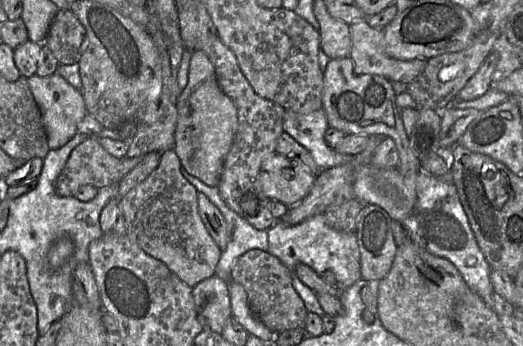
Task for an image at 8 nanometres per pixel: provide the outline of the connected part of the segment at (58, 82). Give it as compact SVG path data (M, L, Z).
M57 73L48 77L35 74L26 79L42 116L49 150L63 147L78 133L77 126L87 114L82 93Z

